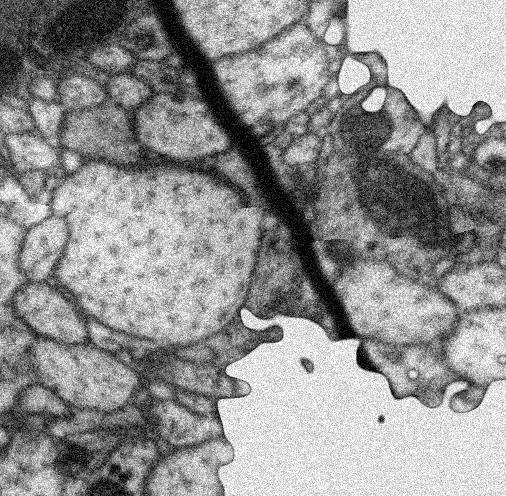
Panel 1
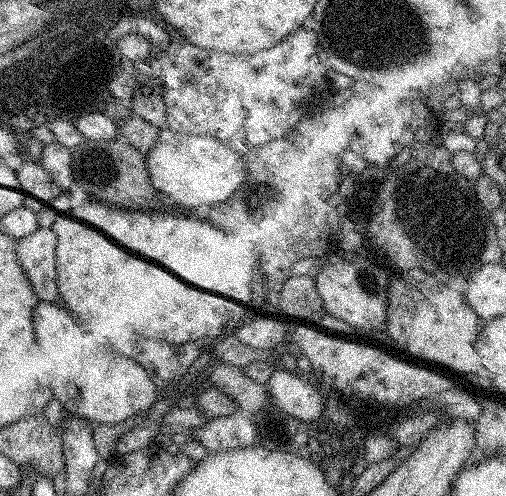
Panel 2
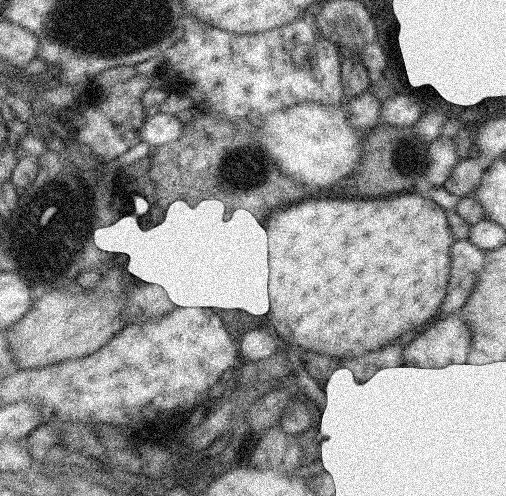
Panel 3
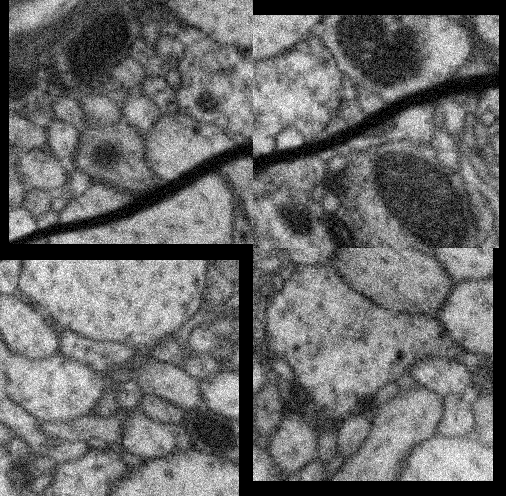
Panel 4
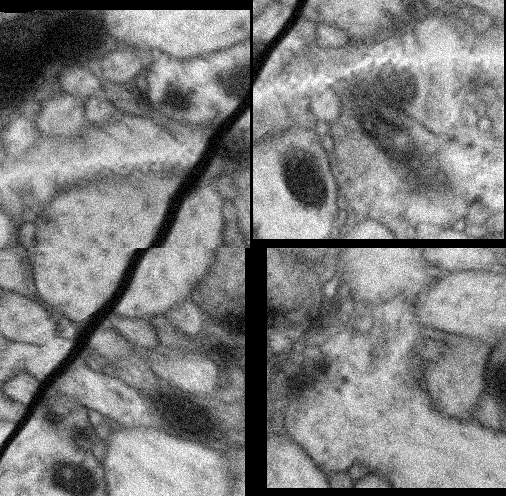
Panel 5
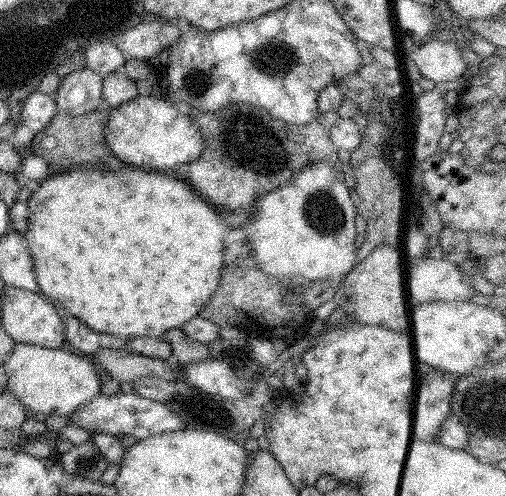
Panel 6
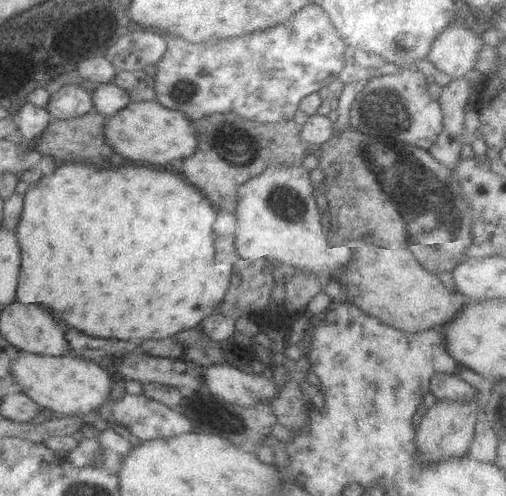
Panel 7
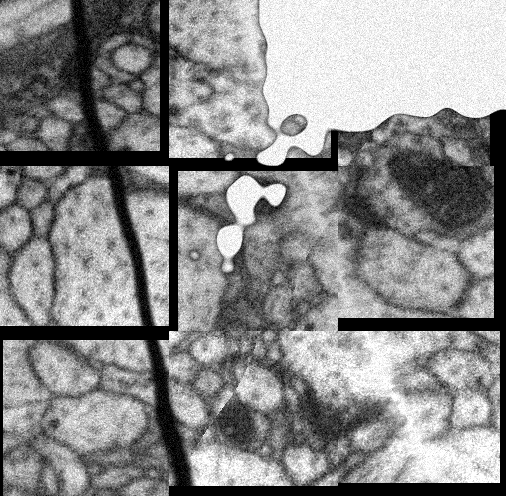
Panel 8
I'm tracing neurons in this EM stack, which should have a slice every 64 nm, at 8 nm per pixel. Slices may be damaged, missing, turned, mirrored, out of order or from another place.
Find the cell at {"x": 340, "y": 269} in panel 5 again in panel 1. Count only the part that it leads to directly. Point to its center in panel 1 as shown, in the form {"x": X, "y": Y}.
{"x": 368, "y": 299}

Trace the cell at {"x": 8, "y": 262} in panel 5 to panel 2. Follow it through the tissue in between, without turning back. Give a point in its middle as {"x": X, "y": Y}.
{"x": 36, "y": 251}

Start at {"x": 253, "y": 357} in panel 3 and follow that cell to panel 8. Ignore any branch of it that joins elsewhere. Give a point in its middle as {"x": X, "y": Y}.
{"x": 210, "y": 350}

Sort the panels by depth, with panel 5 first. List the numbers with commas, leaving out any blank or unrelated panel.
5, 6, 7, 1, 4, 8, 2, 3

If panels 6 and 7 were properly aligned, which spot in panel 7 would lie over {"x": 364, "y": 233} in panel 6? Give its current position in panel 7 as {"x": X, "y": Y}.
{"x": 328, "y": 219}

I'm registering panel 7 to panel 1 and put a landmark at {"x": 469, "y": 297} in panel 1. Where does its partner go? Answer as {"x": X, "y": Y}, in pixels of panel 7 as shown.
{"x": 487, "y": 292}

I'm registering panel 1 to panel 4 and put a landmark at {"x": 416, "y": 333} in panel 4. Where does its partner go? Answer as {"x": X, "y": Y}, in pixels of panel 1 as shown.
{"x": 431, "y": 370}

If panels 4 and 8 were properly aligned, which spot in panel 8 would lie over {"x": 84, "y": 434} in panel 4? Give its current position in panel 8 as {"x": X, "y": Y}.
{"x": 123, "y": 461}

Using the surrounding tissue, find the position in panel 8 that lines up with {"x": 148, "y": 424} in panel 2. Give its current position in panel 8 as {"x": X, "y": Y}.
{"x": 152, "y": 459}

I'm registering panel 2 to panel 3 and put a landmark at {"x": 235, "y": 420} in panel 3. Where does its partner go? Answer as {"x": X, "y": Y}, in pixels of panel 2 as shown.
{"x": 293, "y": 406}

